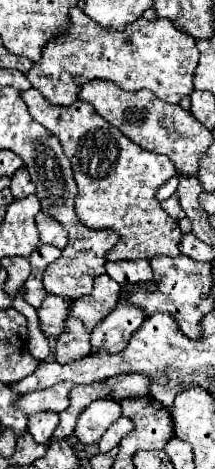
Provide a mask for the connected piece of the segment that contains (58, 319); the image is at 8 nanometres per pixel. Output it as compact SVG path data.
M46 295L42 307L38 309L38 319L42 333L46 337L56 337L64 331L64 319L68 315L70 301L58 295Z

